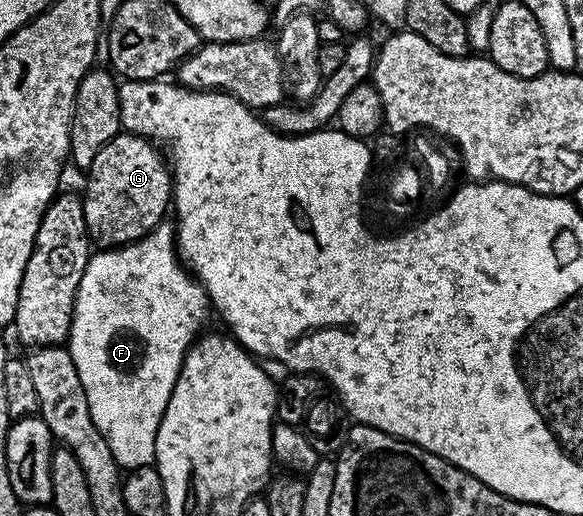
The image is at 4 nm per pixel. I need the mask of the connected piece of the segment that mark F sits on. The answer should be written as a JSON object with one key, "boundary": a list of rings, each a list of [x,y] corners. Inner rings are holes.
{"boundary":[[[170,222],[158,223],[145,237],[123,247],[96,250],[87,260],[75,298],[69,350],[89,401],[93,425],[97,425],[105,441],[109,441],[109,449],[120,468],[154,464],[161,417],[165,417],[183,359],[204,330],[203,318],[207,311],[207,293],[183,266],[175,246],[175,229]]]}

